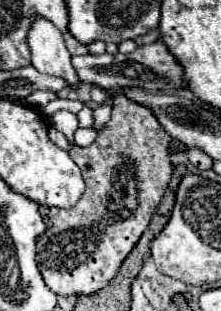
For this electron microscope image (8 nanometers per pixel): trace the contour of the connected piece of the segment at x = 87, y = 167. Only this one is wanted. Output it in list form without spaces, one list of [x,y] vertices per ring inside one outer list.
[[[126,95],[114,97],[112,117],[106,127],[98,133],[98,139],[90,147],[72,147],[70,155],[74,163],[82,169],[86,191],[82,199],[72,209],[56,209],[52,207],[48,213],[48,229],[36,243],[36,261],[46,285],[56,295],[94,295],[96,291],[104,289],[116,271],[120,269],[122,261],[128,257],[132,247],[138,243],[140,235],[150,223],[152,213],[160,205],[160,199],[170,183],[173,174],[173,165],[170,163],[168,147],[172,137],[160,127],[158,119],[152,111]]]

